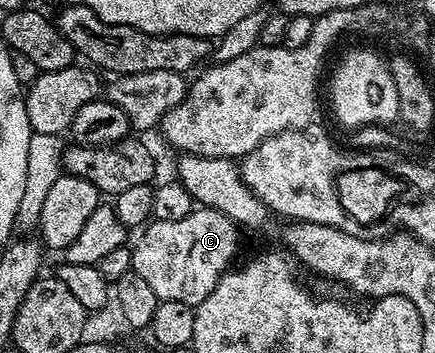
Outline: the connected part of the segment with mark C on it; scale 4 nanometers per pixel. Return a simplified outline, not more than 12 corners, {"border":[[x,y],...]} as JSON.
{"border":[[198,206],[153,219],[133,266],[160,300],[198,307],[237,255],[238,224]]}

